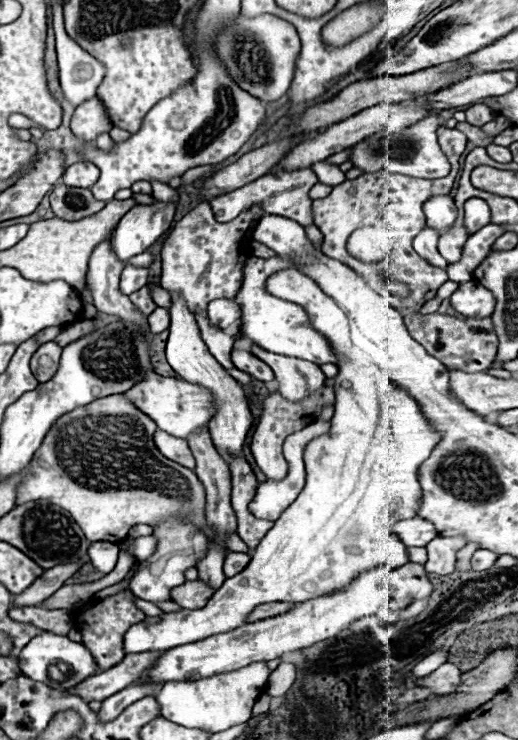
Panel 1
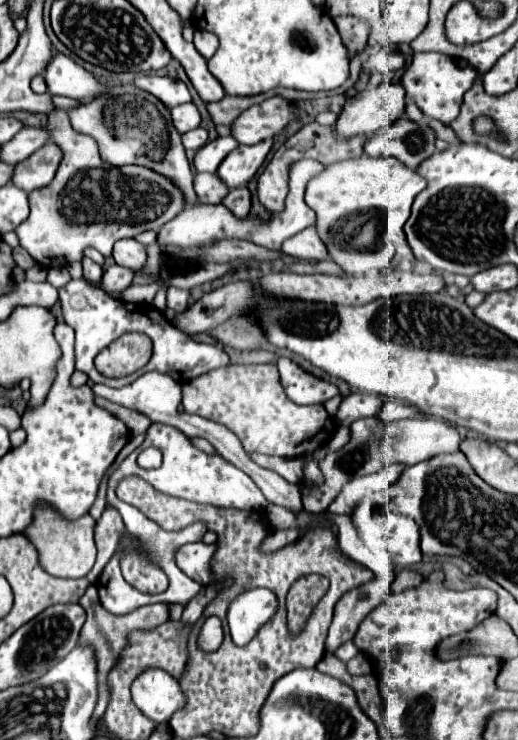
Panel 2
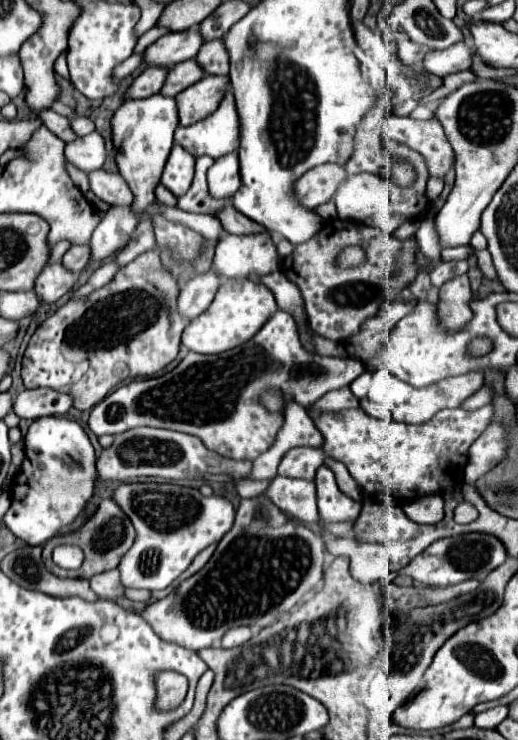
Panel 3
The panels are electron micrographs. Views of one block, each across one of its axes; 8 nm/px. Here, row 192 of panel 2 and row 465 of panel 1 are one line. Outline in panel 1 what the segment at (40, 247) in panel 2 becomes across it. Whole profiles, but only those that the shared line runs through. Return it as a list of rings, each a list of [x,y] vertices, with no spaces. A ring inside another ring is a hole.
[[[108,396],[104,400],[94,400],[84,408],[66,412],[60,416],[56,426],[48,430],[48,436],[30,460],[30,474],[24,476],[18,488],[16,504],[26,504],[32,500],[48,500],[50,504],[58,504],[72,514],[90,542],[118,542],[126,538],[128,530],[136,524],[154,524],[164,516],[184,512],[192,512],[192,522],[208,538],[212,538],[214,532],[206,526],[204,516],[204,486],[192,470],[168,460],[158,452],[156,444],[152,442],[152,434],[156,430],[156,422],[144,416],[144,412],[136,410],[134,404],[130,404],[124,396]]]

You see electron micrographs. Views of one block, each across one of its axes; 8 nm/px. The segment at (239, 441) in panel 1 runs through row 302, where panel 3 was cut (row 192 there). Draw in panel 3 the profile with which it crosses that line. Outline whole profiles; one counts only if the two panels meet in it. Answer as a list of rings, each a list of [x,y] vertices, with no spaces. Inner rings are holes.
[[[174,146],[170,156],[168,156],[168,162],[164,166],[164,172],[162,172],[162,184],[176,196],[184,196],[192,184],[192,178],[194,178],[194,156],[190,156],[184,148],[180,146]]]

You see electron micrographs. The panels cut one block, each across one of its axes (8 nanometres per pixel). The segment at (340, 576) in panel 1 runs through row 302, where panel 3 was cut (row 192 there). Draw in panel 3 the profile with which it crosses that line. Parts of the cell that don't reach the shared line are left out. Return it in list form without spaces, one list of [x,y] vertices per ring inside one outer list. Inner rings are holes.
[[[320,164],[312,170],[308,170],[296,184],[294,192],[298,200],[314,210],[324,202],[330,202],[336,188],[348,178],[348,172],[344,164]]]

